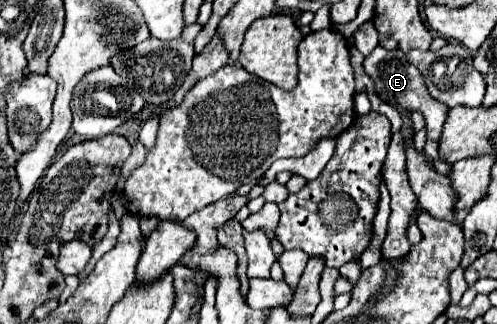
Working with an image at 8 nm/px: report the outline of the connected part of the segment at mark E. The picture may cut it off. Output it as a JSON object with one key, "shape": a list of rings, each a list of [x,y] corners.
{"shape":[[[377,46],[363,62],[363,68],[365,68],[365,74],[373,80],[375,84],[375,92],[377,96],[391,104],[391,106],[399,106],[401,110],[407,110],[407,112],[421,112],[423,118],[425,118],[425,132],[427,132],[427,144],[425,144],[425,156],[429,156],[433,160],[433,166],[439,174],[447,174],[447,170],[451,170],[451,166],[439,162],[439,156],[437,156],[437,142],[439,142],[439,134],[441,134],[441,128],[443,128],[443,122],[445,122],[445,116],[447,116],[447,106],[443,106],[441,102],[435,102],[435,98],[429,96],[427,92],[427,86],[423,82],[423,76],[419,74],[419,70],[407,62],[407,56],[403,50],[387,50],[383,46]]]}

